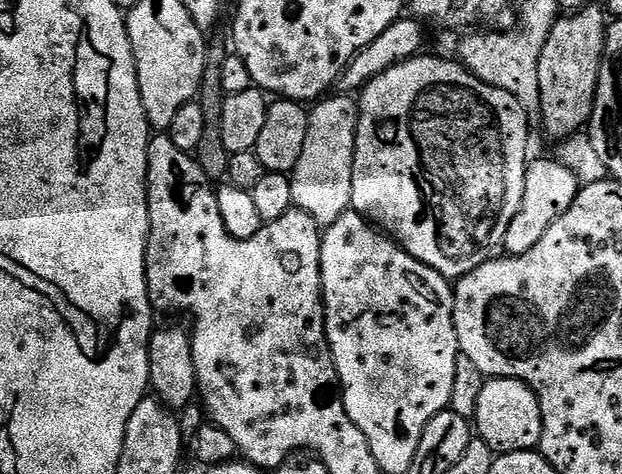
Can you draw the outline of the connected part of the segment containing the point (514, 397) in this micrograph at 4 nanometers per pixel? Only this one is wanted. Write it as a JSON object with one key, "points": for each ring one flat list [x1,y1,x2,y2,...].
{"points":[[488,378,482,388,482,396,478,396,474,430,497,455,509,454,515,450,536,450,542,440,542,408,538,404,538,396,534,396,527,384,513,378]]}

